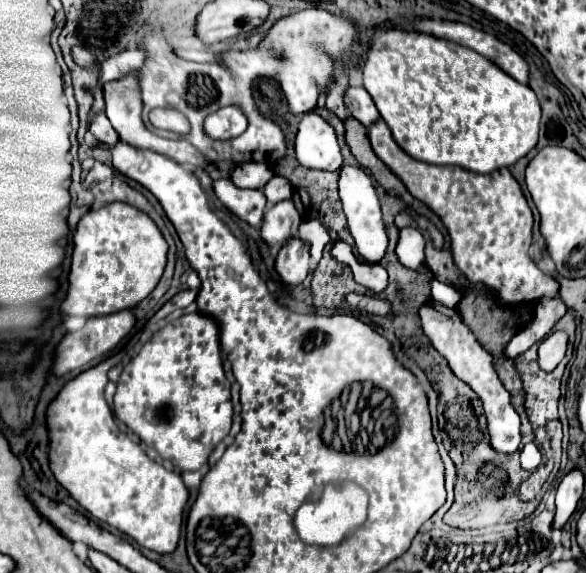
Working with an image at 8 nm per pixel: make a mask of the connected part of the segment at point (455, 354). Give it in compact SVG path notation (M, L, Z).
M432 299L420 307L420 317L422 317L422 329L424 329L426 337L432 341L434 349L448 359L454 375L458 379L466 381L480 395L480 399L484 403L484 413L488 419L492 447L502 453L518 451L518 447L520 447L520 417L510 403L510 393L506 391L506 387L502 385L502 381L496 375L492 355L488 355L478 345L474 333L464 325L460 314L456 314L456 309L444 307L442 303Z

